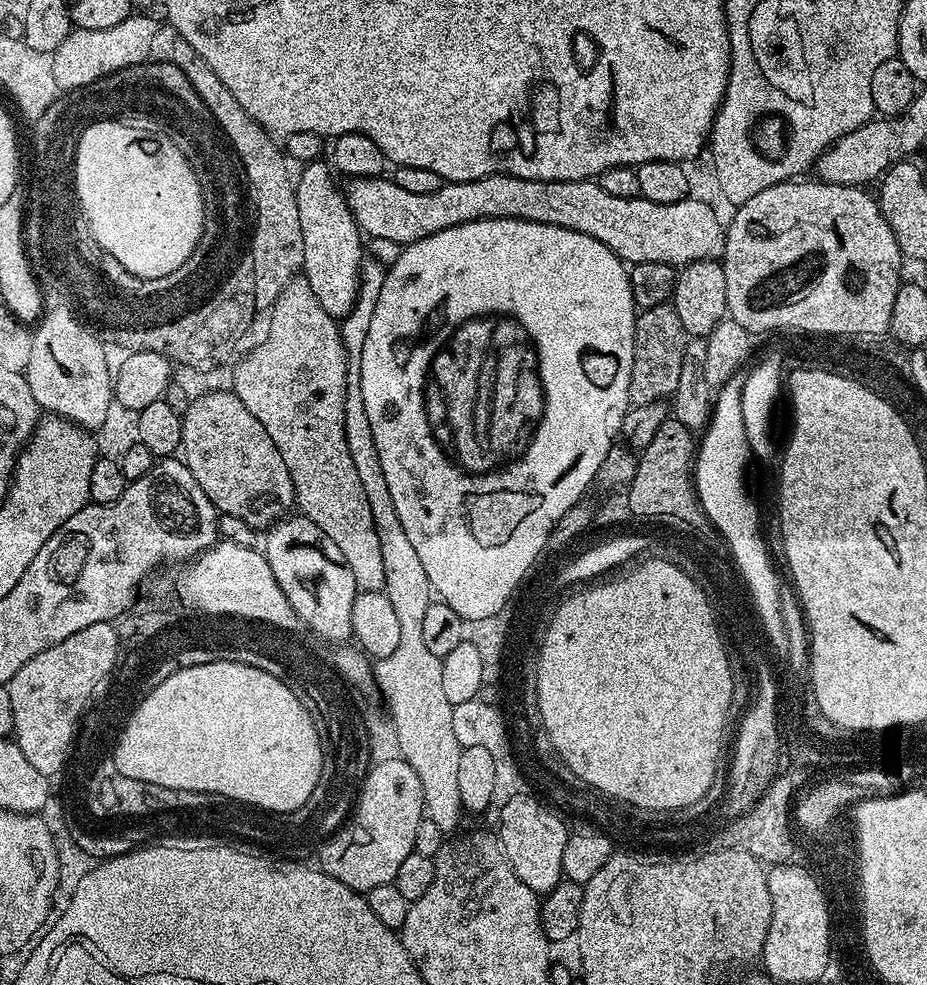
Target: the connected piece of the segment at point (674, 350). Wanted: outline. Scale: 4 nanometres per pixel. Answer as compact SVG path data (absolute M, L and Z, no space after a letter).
M671 303L650 306L643 309L636 317L636 329L634 330L634 362L630 374L630 390L628 399L633 405L659 404L667 401L678 390L678 378L682 374L686 363L684 351L688 348L690 337L688 331L682 326L678 318L678 310L674 310Z

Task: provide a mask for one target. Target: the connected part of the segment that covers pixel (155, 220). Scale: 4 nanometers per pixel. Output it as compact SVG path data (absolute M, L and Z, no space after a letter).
M112 120L89 123L88 136L83 136L77 146L80 161L76 165L80 168L82 206L88 208L85 219L93 238L110 255L118 258L130 274L143 280L162 278L178 270L178 266L194 254L194 246L200 244L204 229L203 196L206 192L198 185L186 158L173 148L171 141L142 138L139 131Z

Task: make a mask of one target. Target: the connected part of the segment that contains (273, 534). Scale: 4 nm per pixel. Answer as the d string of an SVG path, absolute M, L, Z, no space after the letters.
M292 515L277 520L263 533L264 557L301 625L305 624L324 640L349 639L352 636L352 603L358 591L354 574L350 574L350 566L333 540L326 538L326 534L306 517Z

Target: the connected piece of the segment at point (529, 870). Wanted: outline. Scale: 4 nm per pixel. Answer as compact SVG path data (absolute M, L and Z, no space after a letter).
M509 795L500 808L500 832L498 839L504 857L510 862L514 874L538 894L549 892L564 876L564 867L560 865L560 852L564 845L564 831L556 820L544 812L539 804L532 800L517 799Z

